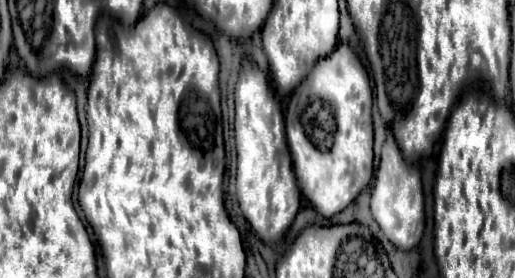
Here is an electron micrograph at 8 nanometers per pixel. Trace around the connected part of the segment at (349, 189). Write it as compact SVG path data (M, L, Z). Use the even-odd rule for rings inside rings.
M339 44L331 56L319 60L289 100L285 132L293 172L303 196L325 218L345 210L373 176L371 106L373 91L367 70L345 44Z

